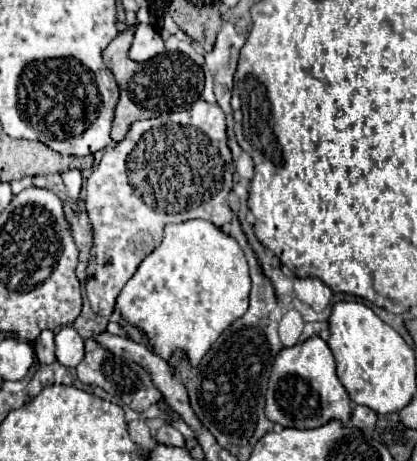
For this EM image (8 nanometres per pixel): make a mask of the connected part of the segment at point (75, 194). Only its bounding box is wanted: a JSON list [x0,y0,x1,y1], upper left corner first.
[63,169,81,203]

